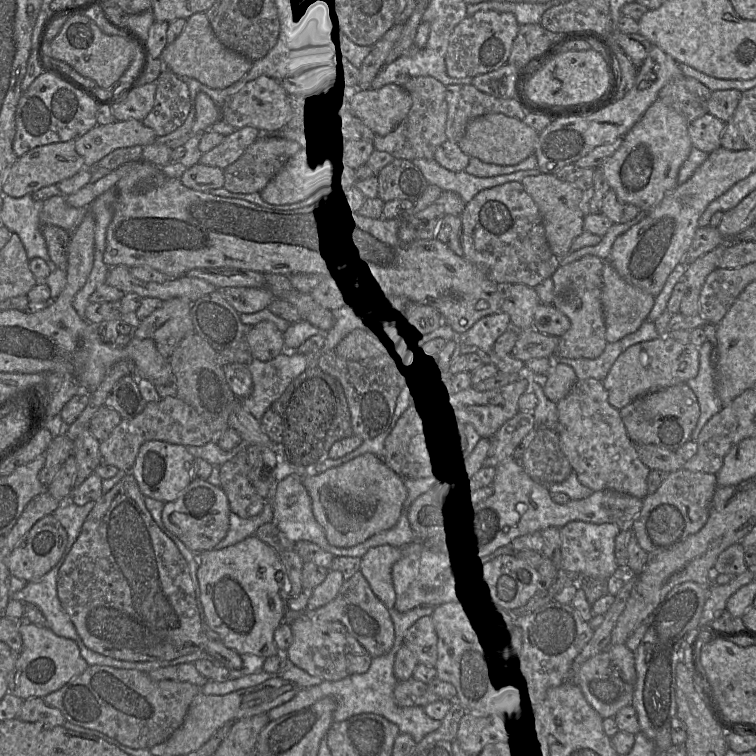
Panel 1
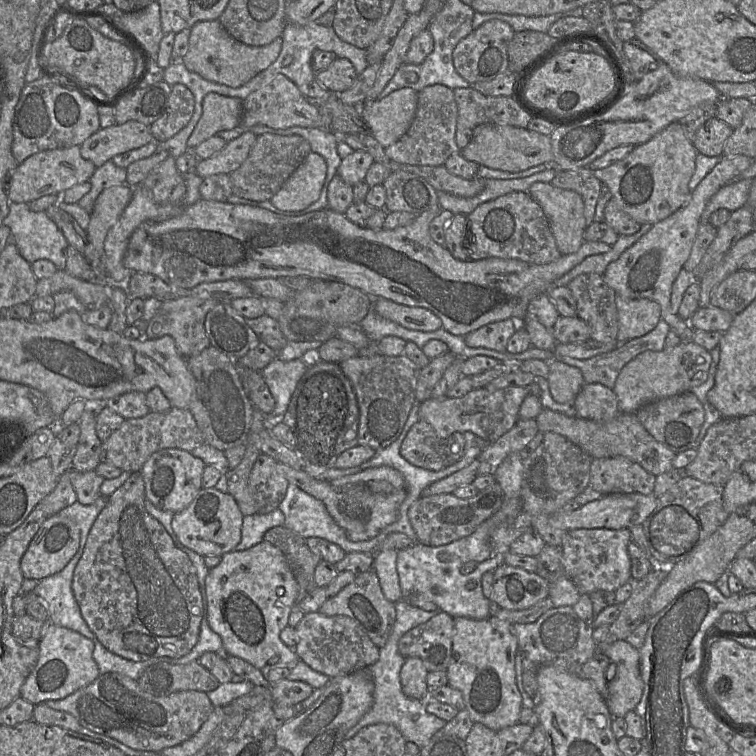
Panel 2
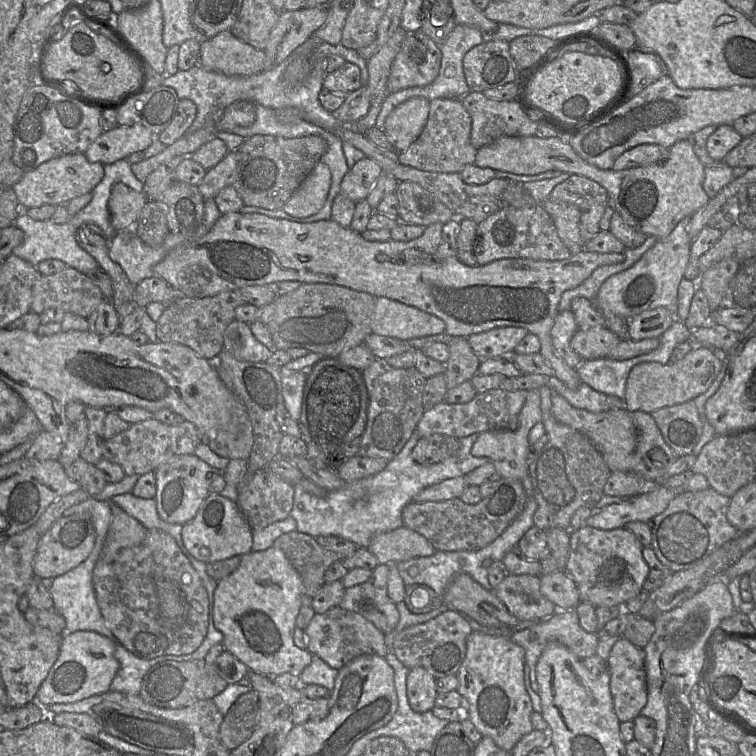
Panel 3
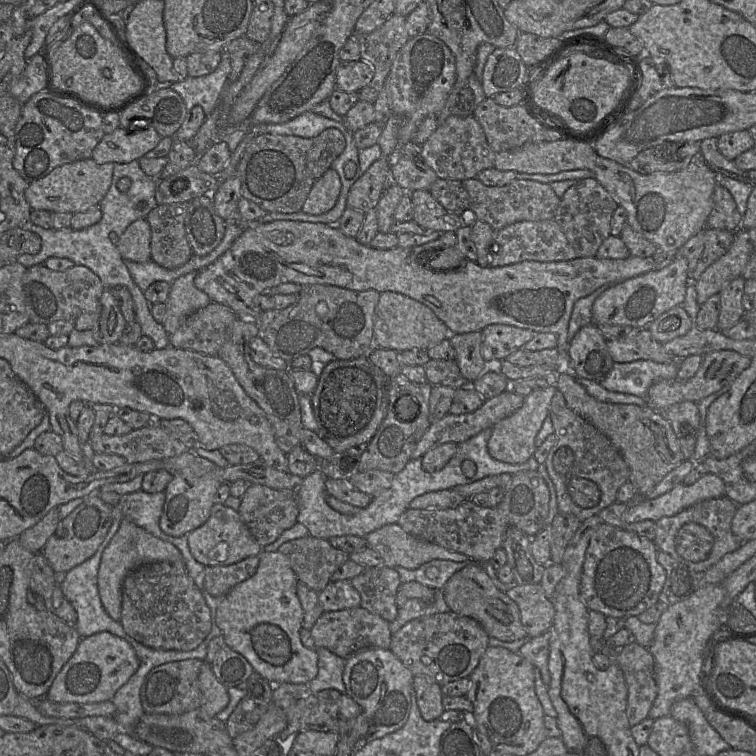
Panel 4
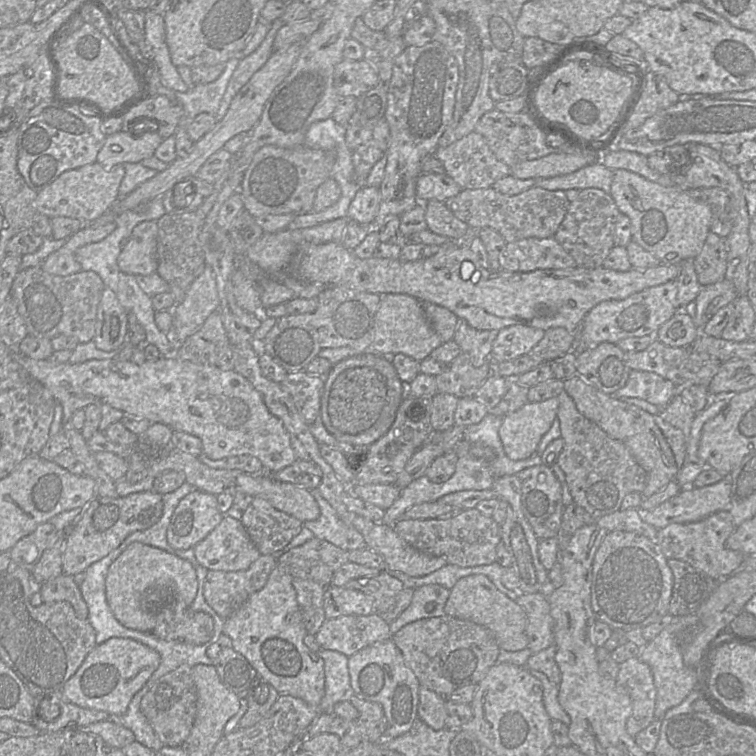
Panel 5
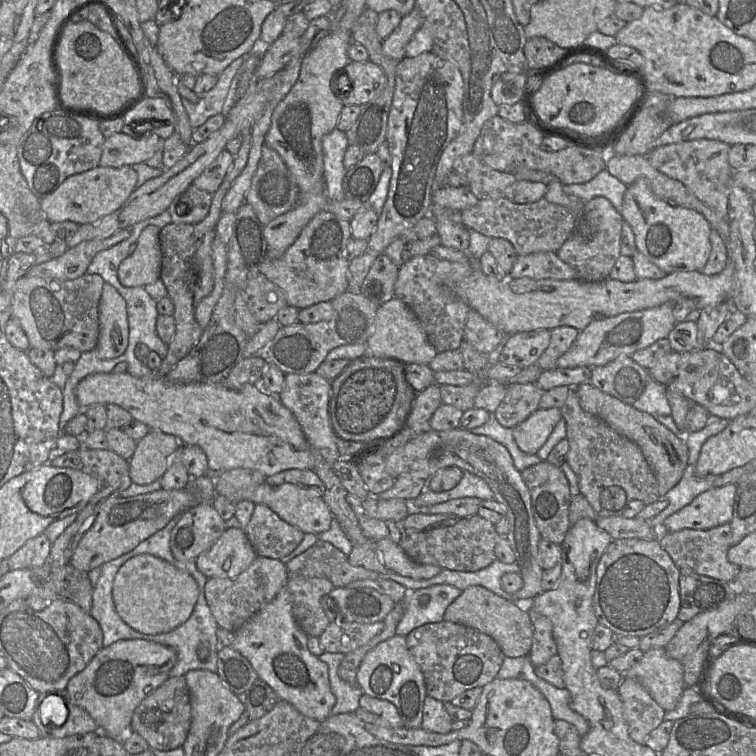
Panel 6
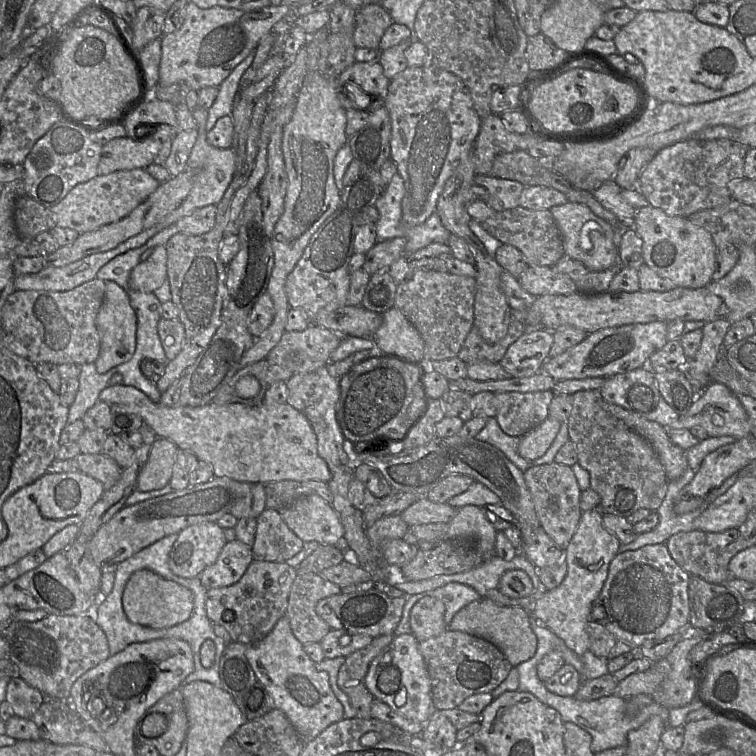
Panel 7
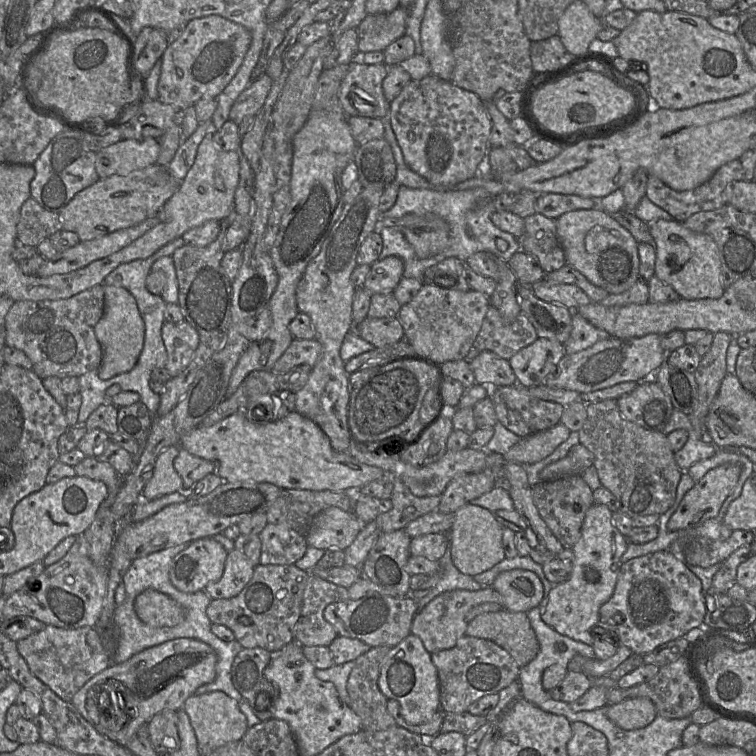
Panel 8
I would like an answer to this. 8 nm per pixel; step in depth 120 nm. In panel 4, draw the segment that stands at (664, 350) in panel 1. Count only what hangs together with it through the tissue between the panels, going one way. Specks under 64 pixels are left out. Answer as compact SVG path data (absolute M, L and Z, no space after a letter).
M730 350L710 352L703 356L702 363L696 374L686 380L678 379L661 380L653 383L646 396L648 407L660 410L664 407L683 401L698 402L699 400L717 392L722 387L730 386L731 383L749 367L751 359Z

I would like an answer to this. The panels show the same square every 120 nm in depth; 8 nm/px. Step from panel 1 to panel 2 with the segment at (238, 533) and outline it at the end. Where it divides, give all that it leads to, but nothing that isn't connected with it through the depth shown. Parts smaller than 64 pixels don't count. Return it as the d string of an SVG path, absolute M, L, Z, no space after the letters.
M279 509L266 514L255 513L250 516L244 516L241 540L235 547L236 551L247 550L263 541L264 534L271 528L283 526L285 516Z

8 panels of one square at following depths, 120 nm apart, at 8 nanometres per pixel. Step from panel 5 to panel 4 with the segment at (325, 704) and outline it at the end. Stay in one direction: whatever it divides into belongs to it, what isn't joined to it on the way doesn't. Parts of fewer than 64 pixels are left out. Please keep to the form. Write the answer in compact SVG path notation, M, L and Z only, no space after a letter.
M316 647L315 650L318 655L318 673L308 683L312 695L325 689L335 689L341 694L345 694L343 683L345 659L333 654L326 648Z

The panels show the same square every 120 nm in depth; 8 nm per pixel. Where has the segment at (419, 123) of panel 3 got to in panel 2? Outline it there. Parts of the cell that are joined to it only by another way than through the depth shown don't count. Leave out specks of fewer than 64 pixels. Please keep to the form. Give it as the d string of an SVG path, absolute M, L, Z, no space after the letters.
M402 88L359 107L370 133L384 147L397 142L409 129L416 113L418 92Z

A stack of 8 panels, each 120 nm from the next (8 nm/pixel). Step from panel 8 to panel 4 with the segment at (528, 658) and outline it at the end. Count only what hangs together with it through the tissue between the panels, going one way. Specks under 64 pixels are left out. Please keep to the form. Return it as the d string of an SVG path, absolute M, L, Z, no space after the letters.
M470 564L455 572L446 582L443 595L450 611L473 618L484 628L489 637L506 642L528 638L521 623L517 604L493 584L480 565Z

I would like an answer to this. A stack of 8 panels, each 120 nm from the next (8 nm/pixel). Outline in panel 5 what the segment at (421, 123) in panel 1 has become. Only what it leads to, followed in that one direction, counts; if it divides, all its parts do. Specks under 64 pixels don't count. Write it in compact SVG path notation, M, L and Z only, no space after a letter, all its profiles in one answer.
M476 131L447 147L438 147L434 156L443 163L445 174L462 189L490 188L497 180L511 175L511 168L496 158L485 138Z

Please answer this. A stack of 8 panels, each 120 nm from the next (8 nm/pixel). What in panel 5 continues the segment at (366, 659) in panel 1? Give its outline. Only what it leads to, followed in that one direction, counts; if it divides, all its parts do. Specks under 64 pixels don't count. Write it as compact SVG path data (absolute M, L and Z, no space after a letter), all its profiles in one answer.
M378 614L344 615L326 619L315 634L321 649L338 651L348 657L391 638L389 624Z

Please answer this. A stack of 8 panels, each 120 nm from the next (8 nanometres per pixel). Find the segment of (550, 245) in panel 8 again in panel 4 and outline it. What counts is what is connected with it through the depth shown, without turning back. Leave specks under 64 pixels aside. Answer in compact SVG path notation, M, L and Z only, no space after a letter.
M438 178L428 191L448 211L462 216L465 211L470 210L478 220L488 223L494 231L516 222L554 219L561 202L561 198L549 184L521 179L504 186L486 186L477 178L464 180Z

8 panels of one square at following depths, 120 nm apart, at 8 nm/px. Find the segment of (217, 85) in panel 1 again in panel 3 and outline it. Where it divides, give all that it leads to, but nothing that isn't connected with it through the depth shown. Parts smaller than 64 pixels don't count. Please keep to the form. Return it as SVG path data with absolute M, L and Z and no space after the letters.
M225 30L200 43L200 63L206 70L216 71L228 76L249 76L265 69L265 50L257 49Z

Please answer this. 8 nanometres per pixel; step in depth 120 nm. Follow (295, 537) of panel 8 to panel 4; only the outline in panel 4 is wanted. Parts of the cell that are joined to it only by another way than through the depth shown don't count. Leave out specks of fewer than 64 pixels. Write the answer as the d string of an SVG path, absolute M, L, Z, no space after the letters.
M252 484L242 496L238 513L261 547L297 522L298 504L292 491Z

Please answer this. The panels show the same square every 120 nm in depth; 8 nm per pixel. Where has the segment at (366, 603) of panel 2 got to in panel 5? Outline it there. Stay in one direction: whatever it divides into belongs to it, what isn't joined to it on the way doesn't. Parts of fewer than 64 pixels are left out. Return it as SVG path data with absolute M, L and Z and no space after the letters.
M381 571L374 577L362 577L348 581L344 587L359 590L373 599L374 610L378 615L390 612L404 584L397 578Z

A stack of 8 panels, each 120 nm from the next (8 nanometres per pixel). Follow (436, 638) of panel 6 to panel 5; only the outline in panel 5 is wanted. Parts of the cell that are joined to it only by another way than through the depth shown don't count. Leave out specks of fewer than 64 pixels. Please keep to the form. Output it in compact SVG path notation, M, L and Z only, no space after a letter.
M449 615L411 622L391 638L420 685L443 697L462 686L478 685L489 669L496 664L500 652L489 629Z

